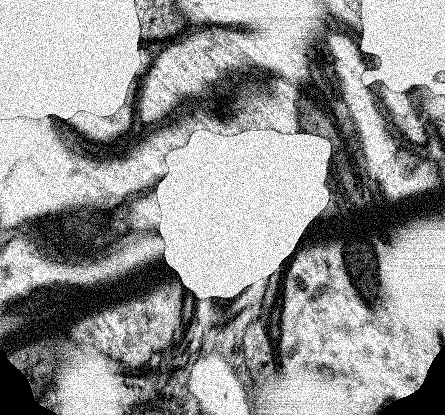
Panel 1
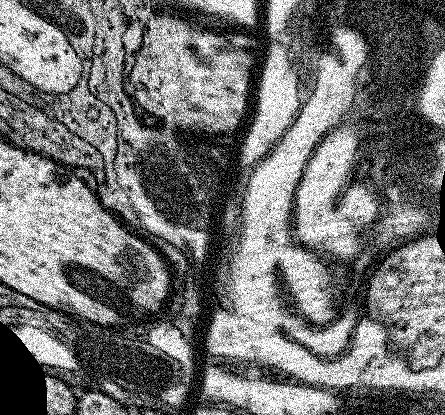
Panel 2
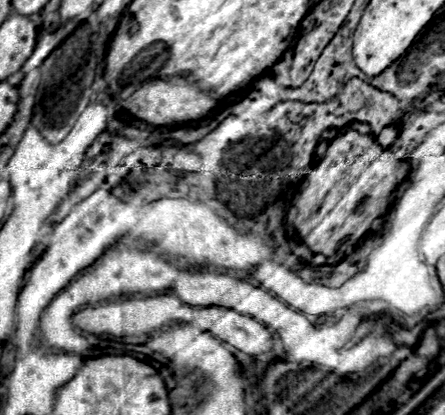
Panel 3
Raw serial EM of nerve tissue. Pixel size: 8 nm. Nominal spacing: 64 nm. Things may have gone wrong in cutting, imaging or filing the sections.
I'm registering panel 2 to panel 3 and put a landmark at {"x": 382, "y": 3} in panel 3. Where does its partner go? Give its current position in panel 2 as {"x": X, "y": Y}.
{"x": 22, "y": 64}

